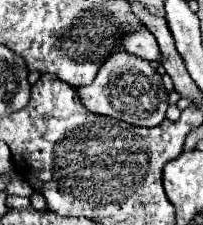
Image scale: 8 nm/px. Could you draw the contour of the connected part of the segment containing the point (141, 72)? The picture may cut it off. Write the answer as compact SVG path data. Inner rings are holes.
M119 50L101 66L97 72L97 78L91 86L83 86L77 90L81 102L97 114L111 116L117 120L123 120L133 126L157 126L165 118L165 110L169 106L167 102L167 92L161 84L161 76L157 74L155 68L151 68L149 62L137 56L129 56L125 50Z

